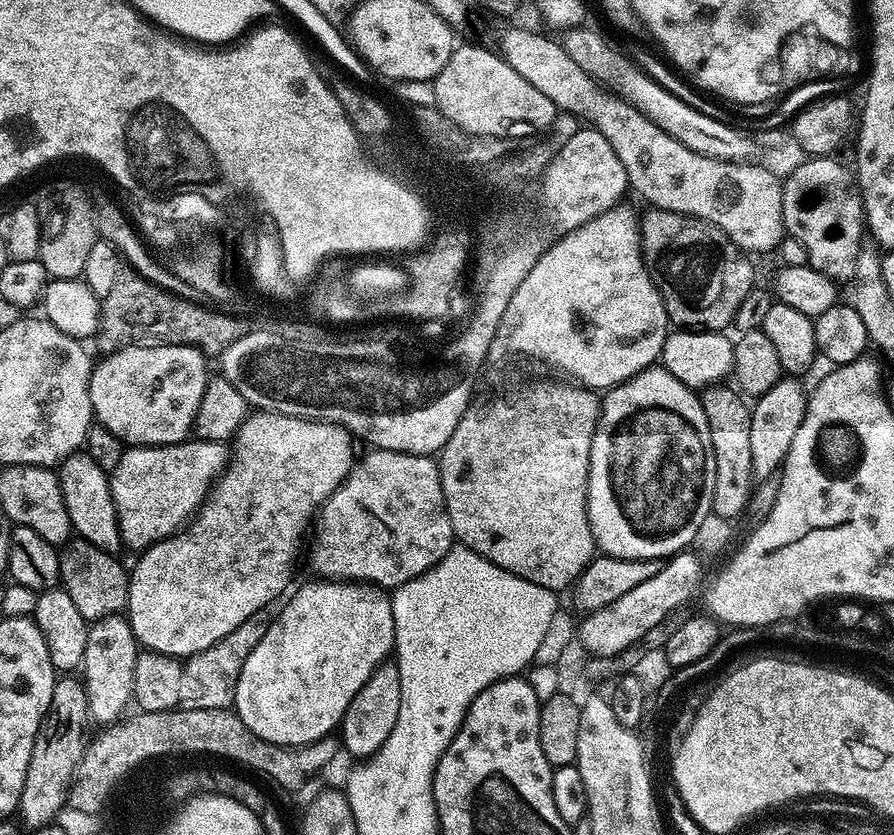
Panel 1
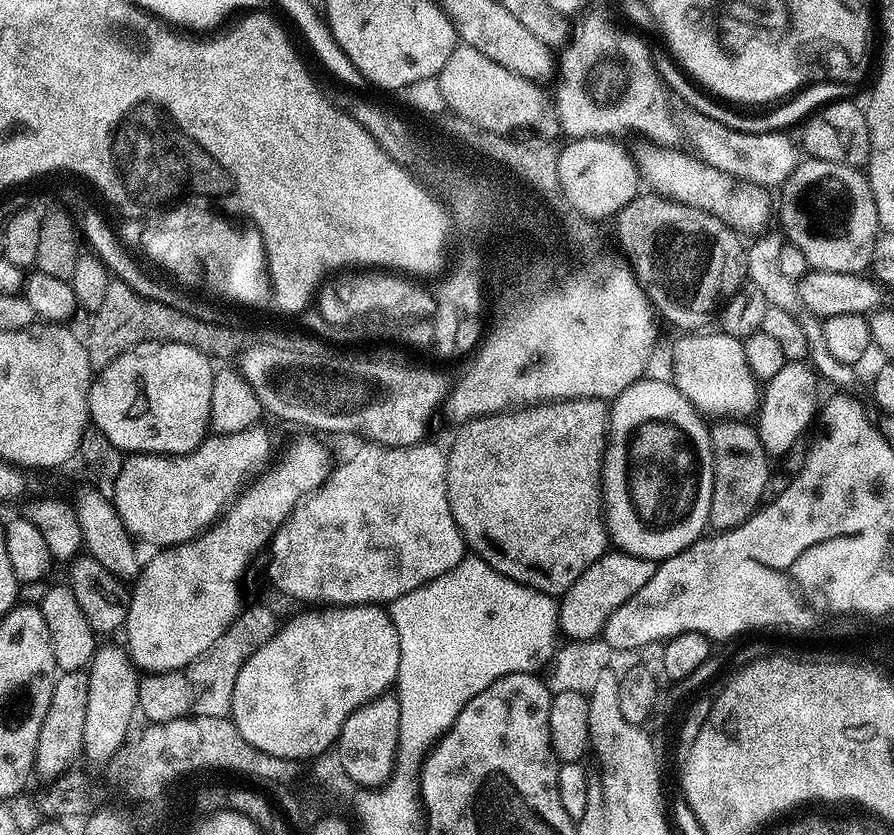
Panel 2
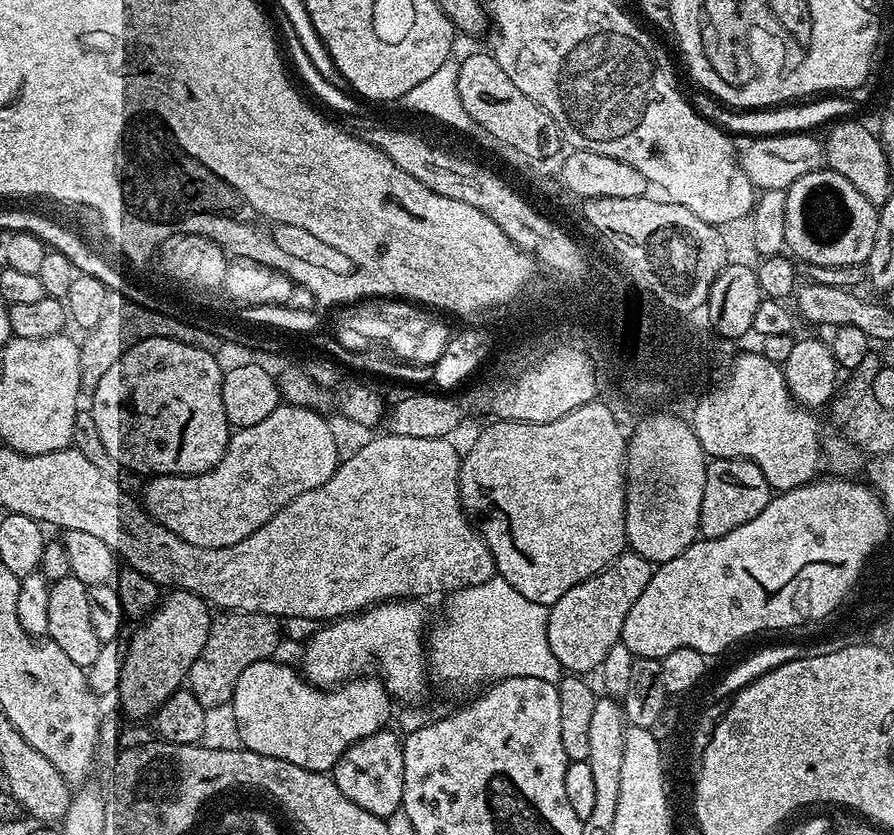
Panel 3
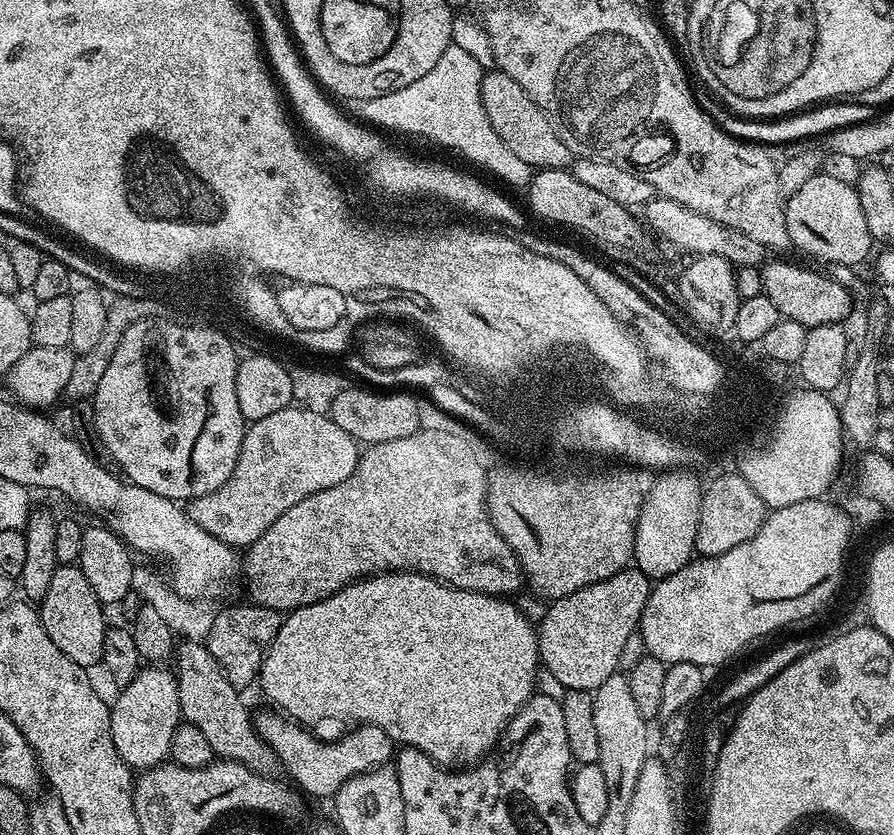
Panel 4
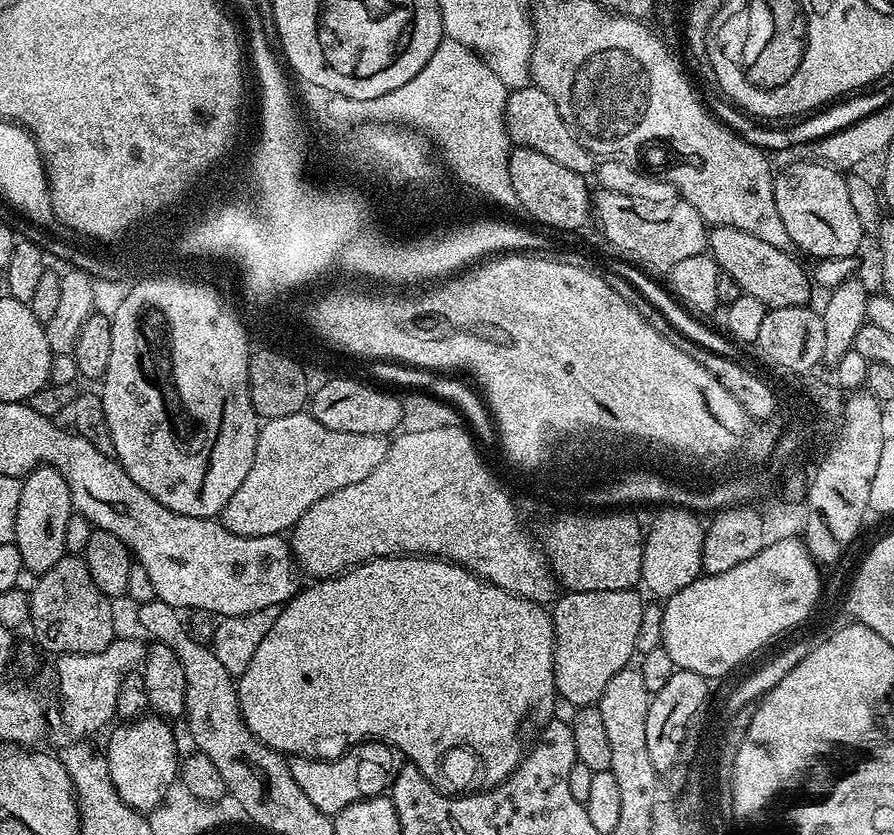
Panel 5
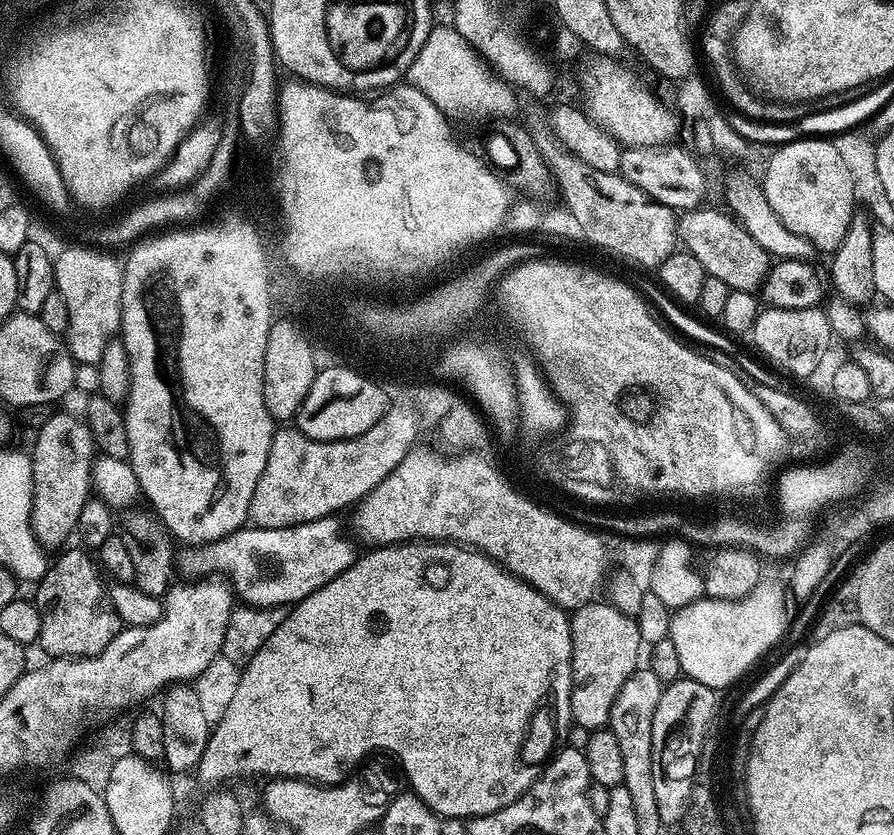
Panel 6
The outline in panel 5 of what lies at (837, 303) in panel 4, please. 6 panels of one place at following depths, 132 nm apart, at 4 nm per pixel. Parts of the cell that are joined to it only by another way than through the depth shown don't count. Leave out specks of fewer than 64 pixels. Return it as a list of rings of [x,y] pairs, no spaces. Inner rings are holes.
[[[716,226],[709,231],[707,251],[721,273],[729,275],[743,295],[758,298],[758,302],[769,309],[802,307],[810,301],[808,299],[814,291],[813,281],[792,252],[778,250],[770,246],[770,242],[762,242],[762,238],[754,238],[754,234],[746,234],[746,230],[730,226]]]

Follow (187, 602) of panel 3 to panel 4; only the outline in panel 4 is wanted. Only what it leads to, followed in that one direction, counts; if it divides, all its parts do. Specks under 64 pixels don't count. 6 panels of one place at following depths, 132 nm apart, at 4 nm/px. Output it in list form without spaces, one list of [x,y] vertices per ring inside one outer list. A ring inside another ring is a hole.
[[[144,666],[110,704],[110,730],[114,746],[125,764],[133,770],[145,770],[165,763],[170,756],[174,730],[182,722],[176,677],[164,666]]]

